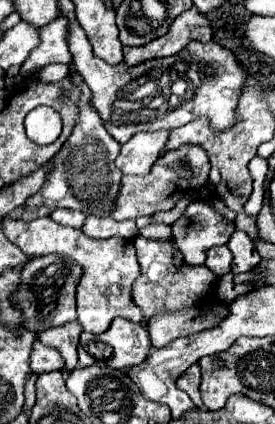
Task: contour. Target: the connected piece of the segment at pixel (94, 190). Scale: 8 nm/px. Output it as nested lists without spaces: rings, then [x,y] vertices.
[[[71,68],[71,76],[75,76],[75,82],[83,88],[83,100],[79,102],[81,114],[77,118],[77,124],[63,144],[63,148],[55,154],[55,170],[47,176],[47,182],[41,186],[37,194],[33,194],[25,204],[29,206],[29,212],[23,216],[27,220],[49,216],[55,208],[71,208],[85,214],[93,214],[97,218],[109,218],[115,210],[115,200],[121,188],[121,172],[115,166],[115,156],[119,154],[119,142],[109,136],[109,132],[103,128],[101,118],[97,112],[89,106],[89,88],[85,86],[83,78]]]

